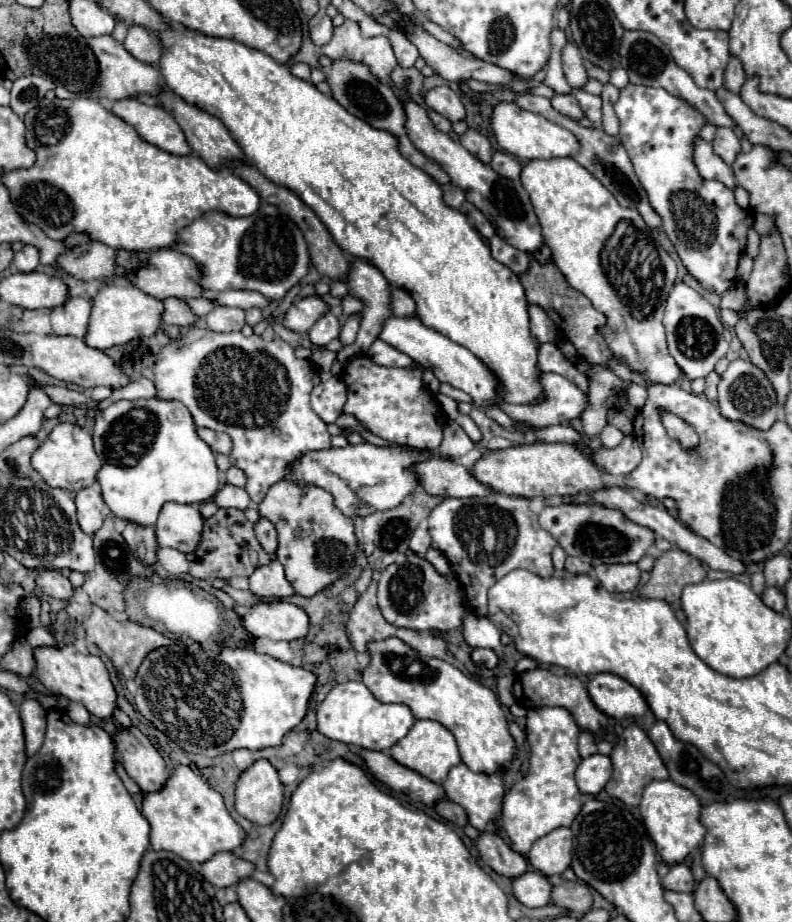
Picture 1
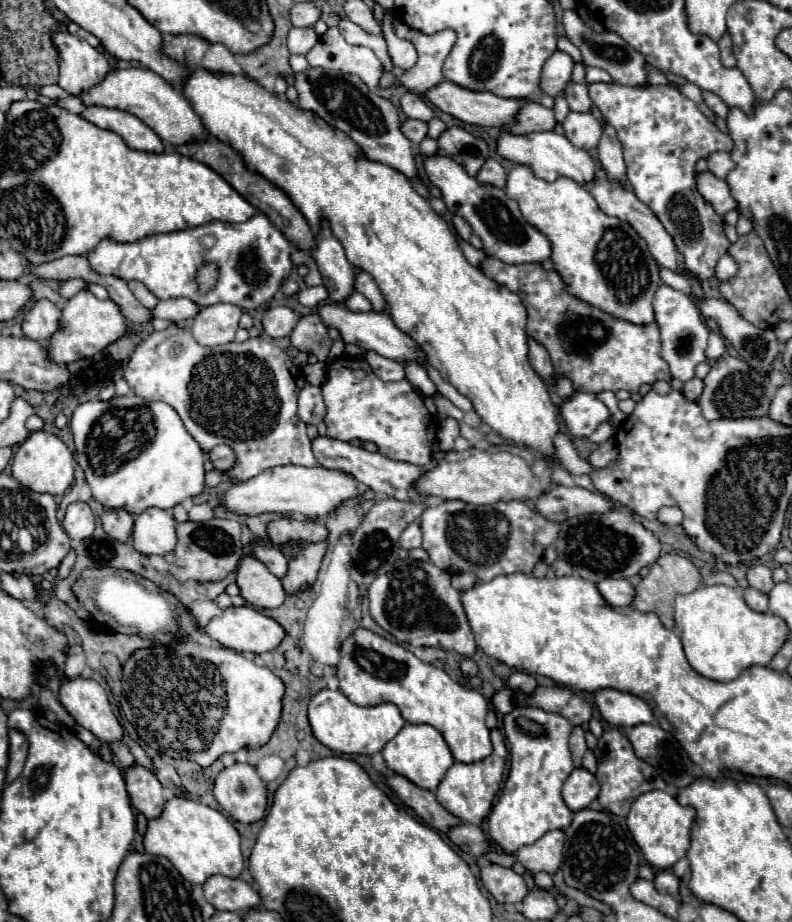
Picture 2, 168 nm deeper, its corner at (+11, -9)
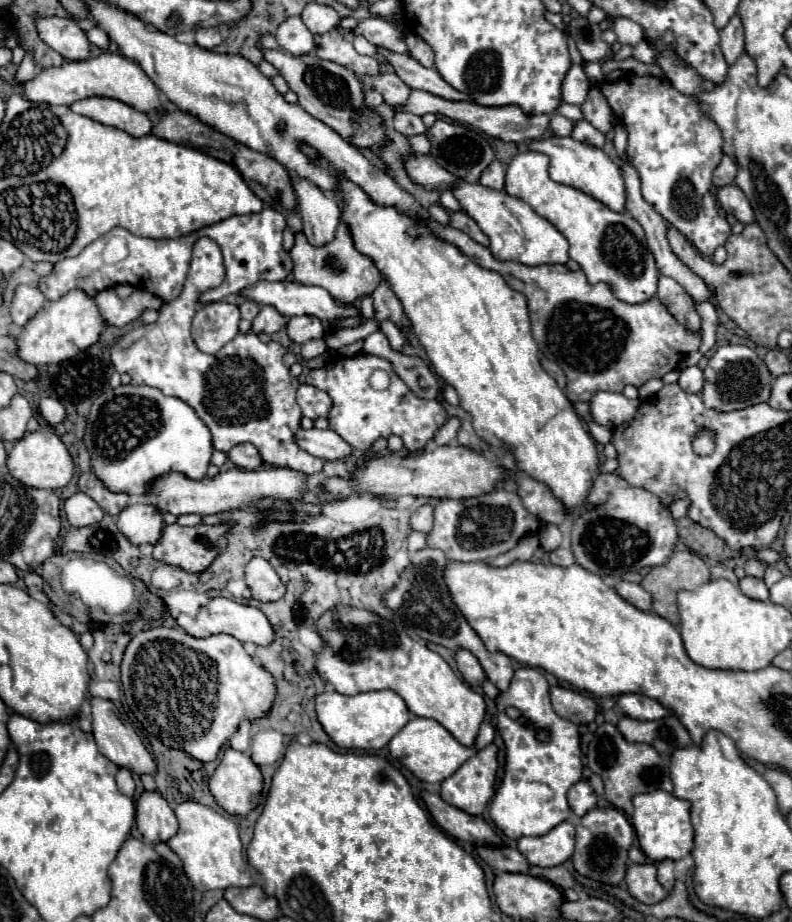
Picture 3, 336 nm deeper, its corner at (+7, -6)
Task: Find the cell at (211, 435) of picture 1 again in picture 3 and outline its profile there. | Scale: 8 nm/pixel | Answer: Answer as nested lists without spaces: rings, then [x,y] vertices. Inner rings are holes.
[[[241,443],[241,445],[235,445],[227,457],[231,459],[233,465],[241,467],[241,469],[257,469],[261,467],[261,457],[257,453],[257,449],[251,445],[251,443]]]

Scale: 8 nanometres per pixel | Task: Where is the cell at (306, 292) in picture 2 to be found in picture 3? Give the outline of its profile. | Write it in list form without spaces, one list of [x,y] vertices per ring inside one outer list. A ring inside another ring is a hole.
[[[339,223],[337,237],[325,247],[313,247],[307,243],[303,233],[297,233],[295,247],[291,249],[291,259],[295,265],[293,275],[301,285],[323,287],[325,291],[329,291],[329,295],[335,301],[341,301],[341,303],[353,303],[361,295],[371,295],[377,289],[377,285],[381,283],[381,273],[377,271],[377,267],[373,265],[373,261],[369,257],[361,255],[353,247],[349,229],[343,223]]]

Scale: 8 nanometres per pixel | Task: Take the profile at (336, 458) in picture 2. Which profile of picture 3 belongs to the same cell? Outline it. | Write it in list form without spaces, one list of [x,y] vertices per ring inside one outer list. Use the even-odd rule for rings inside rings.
[[[299,429],[297,431],[297,445],[301,449],[305,449],[307,453],[325,459],[325,461],[343,461],[349,455],[353,455],[353,447],[349,447],[349,443],[345,443],[345,439],[341,439],[341,435],[337,435],[335,431],[327,429]]]

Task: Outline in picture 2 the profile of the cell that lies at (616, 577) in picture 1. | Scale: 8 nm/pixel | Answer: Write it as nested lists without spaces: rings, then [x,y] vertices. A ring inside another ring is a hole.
[[[605,578],[597,584],[599,592],[611,606],[631,606],[635,598],[635,588],[625,578]]]

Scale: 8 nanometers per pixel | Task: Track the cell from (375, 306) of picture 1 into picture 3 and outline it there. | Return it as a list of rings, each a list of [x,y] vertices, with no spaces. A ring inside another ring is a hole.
[[[307,179],[293,183],[299,201],[299,215],[303,219],[303,235],[315,247],[323,247],[335,239],[339,225],[339,203],[323,193]]]

